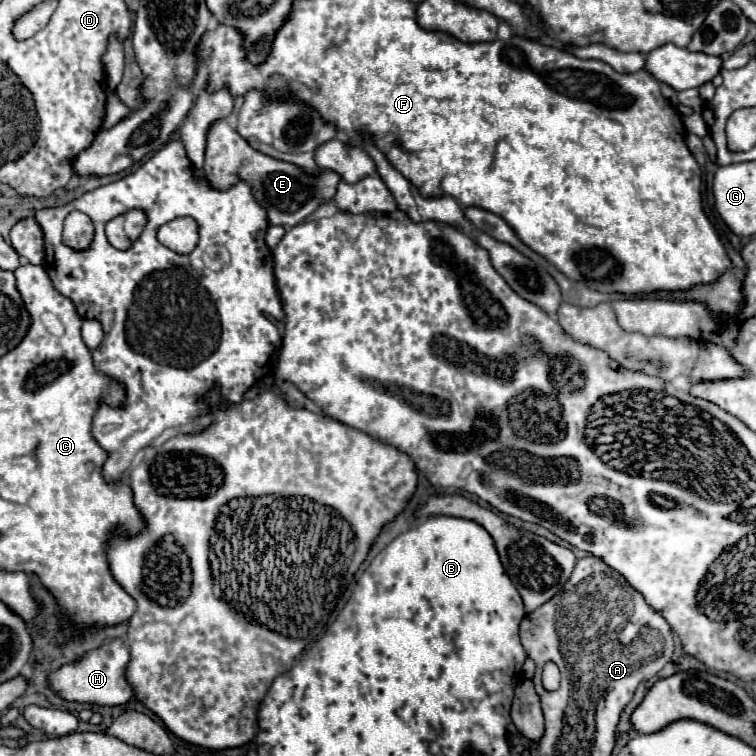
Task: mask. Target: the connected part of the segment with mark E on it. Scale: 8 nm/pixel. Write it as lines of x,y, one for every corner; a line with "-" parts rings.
217,120
209,130
203,172
209,182
217,186
217,190
221,190
221,186
229,186
229,182
237,182
237,178
245,178
253,186
253,194
261,198
261,206
269,210
269,222
281,226
297,226
319,206
333,200
341,182
341,176
333,170
319,170
317,174
307,174
295,164
271,158
255,150
225,120

